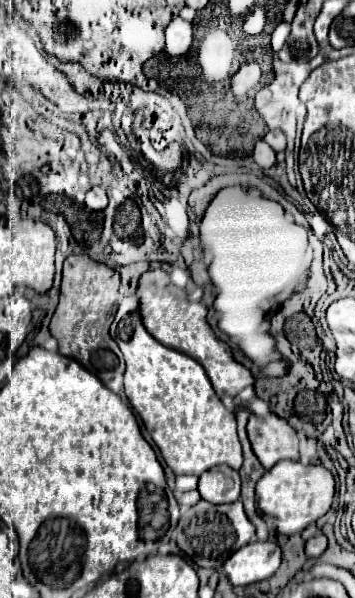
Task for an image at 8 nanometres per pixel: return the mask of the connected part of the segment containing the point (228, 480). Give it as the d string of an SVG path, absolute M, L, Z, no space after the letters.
M215 466L199 476L199 494L211 504L231 504L239 498L239 492L241 478L233 468Z

